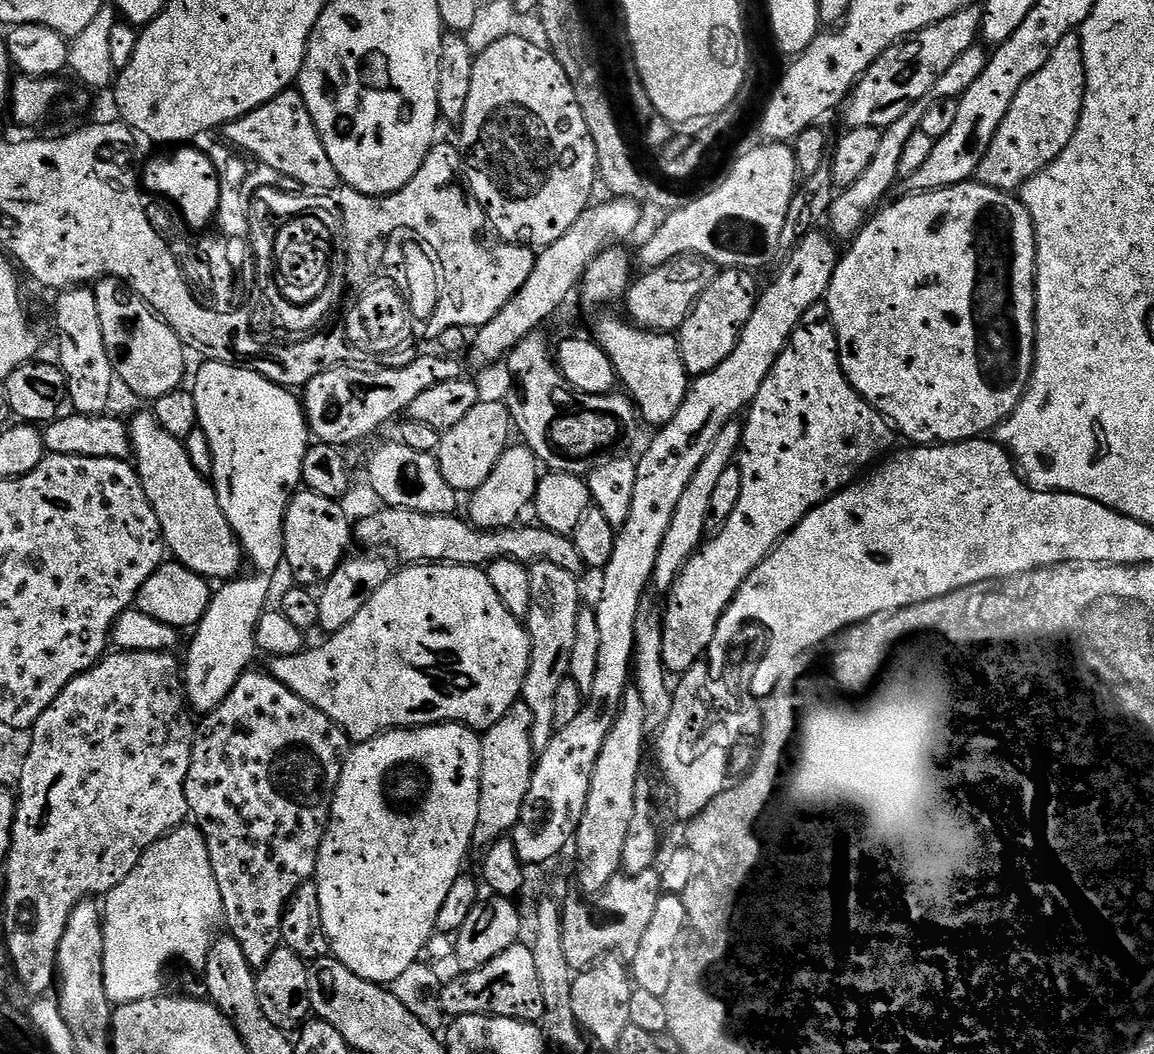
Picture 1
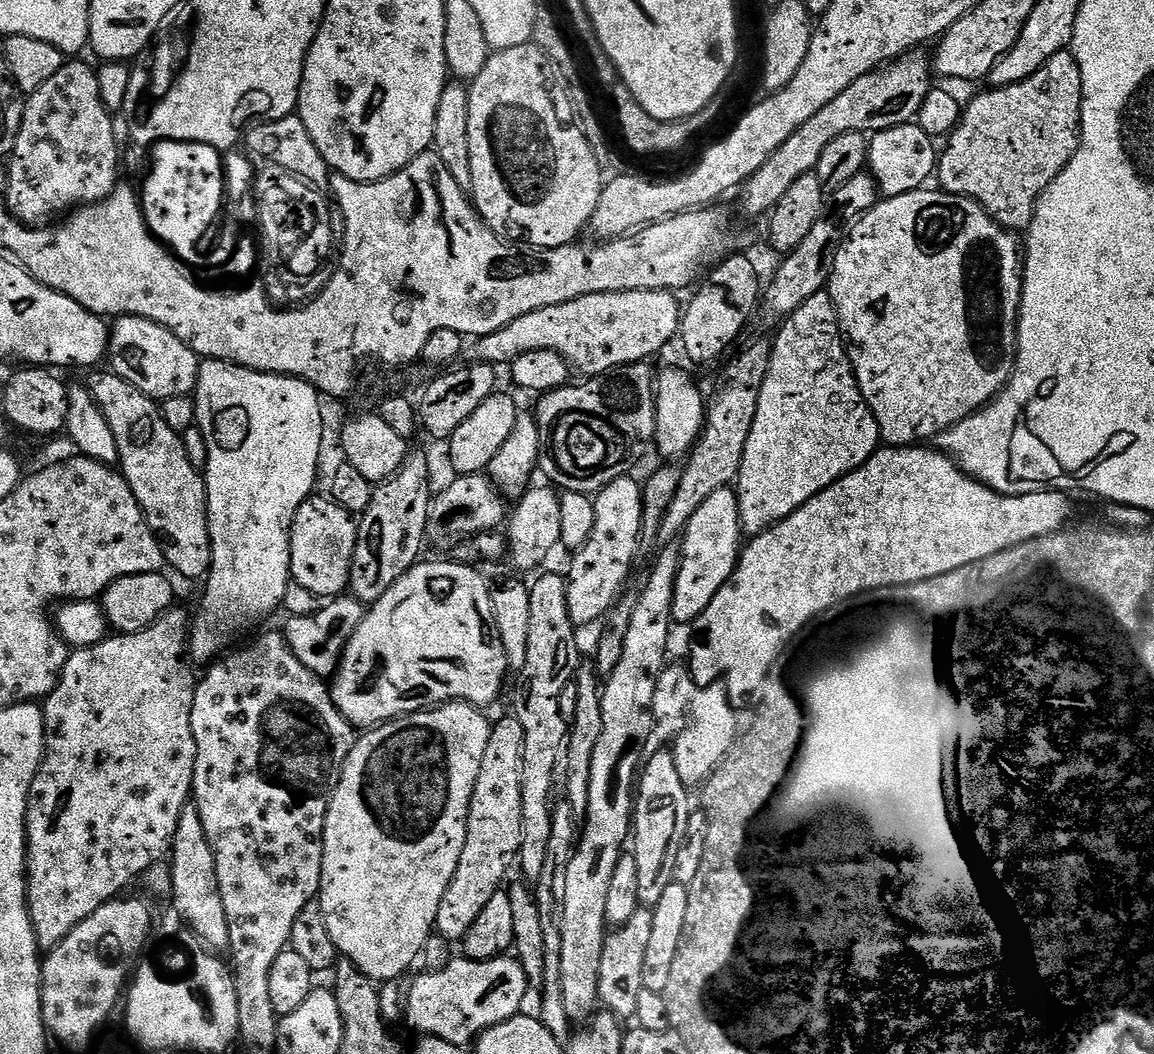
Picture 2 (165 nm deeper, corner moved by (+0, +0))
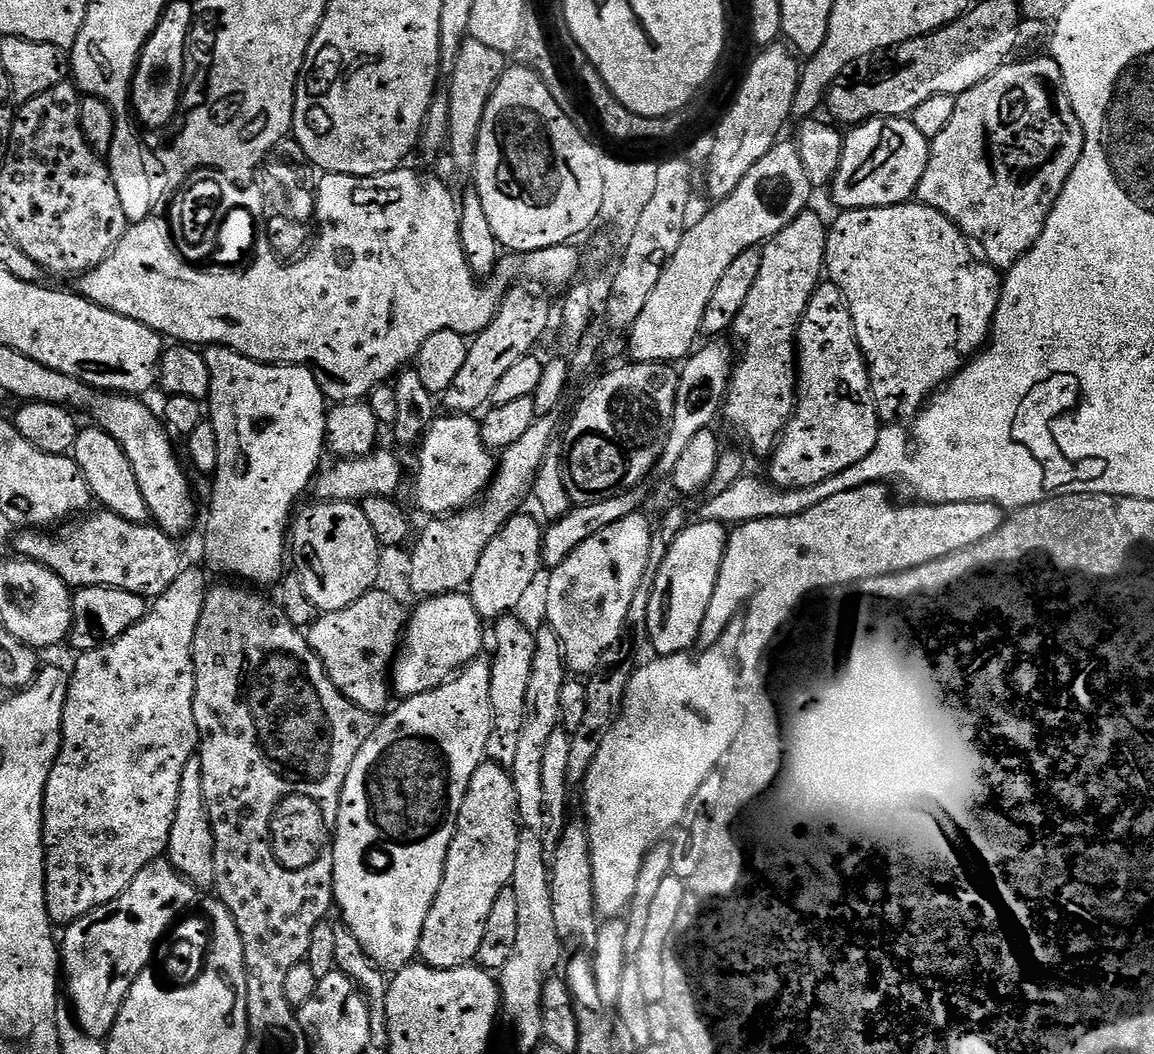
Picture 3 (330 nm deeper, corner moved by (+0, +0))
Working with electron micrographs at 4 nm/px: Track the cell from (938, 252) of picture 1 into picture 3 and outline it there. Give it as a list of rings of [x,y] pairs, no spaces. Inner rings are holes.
[[[905,202],[889,208],[849,208],[841,211],[839,215],[840,217],[836,221],[831,221],[828,229],[828,245],[824,255],[826,272],[827,275],[832,275],[829,276],[831,283],[840,287],[840,293],[848,304],[848,312],[852,315],[856,341],[868,364],[868,377],[872,383],[872,397],[876,400],[876,413],[880,415],[880,419],[885,425],[900,426],[905,422],[915,420],[933,393],[943,388],[973,356],[987,345],[1000,301],[1002,276],[991,264],[987,262],[979,264],[972,257],[973,245],[953,220],[946,218],[941,212],[925,204]]]

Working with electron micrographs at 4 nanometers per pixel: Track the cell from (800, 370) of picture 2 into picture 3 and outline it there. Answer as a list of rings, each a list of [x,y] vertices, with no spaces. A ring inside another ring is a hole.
[[[831,282],[817,284],[806,306],[800,325],[796,327],[796,351],[798,353],[798,399],[796,411],[784,428],[771,453],[772,465],[768,472],[771,483],[780,490],[818,486],[842,470],[861,464],[874,450],[880,437],[882,421],[876,413],[876,400],[872,397],[872,383],[868,377],[868,364],[856,341],[856,331],[848,304],[840,293],[840,287]]]

